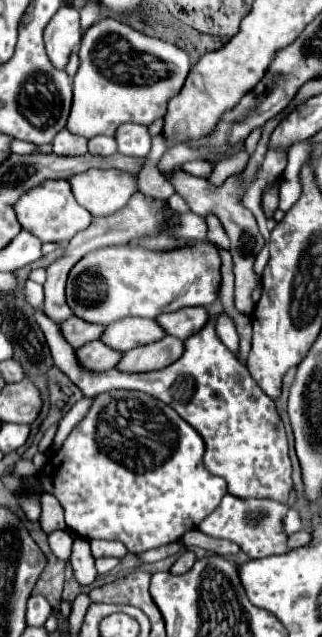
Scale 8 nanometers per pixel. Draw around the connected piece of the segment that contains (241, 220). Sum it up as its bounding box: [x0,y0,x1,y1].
[164,171,264,289]

